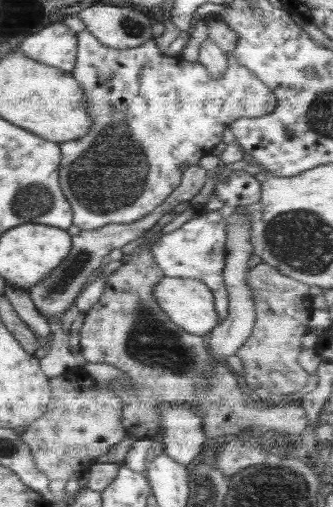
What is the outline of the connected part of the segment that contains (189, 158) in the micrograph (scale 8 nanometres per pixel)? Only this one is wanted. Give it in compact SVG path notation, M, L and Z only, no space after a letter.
M84 29L77 33L79 35L79 57L76 58L76 67L71 72L71 76L79 80L84 85L85 97L88 105L89 116L93 120L93 125L89 127L89 133L81 139L72 142L59 143L61 152L61 161L59 166L58 182L62 189L63 196L71 203L73 209L73 225L78 226L81 230L96 230L109 224L121 225L131 224L140 221L161 205L173 193L173 190L179 185L182 178L180 166L187 164L188 167L198 163L201 157L211 154L217 143L221 142L223 131L230 127L237 118L260 118L267 115L277 107L277 99L273 92L269 90L249 68L239 64L230 58L226 73L223 73L222 79L212 79L205 67L201 63L187 62L180 54L167 56L163 54L154 39L143 43L139 47L129 49L113 49L101 43L89 30Z

